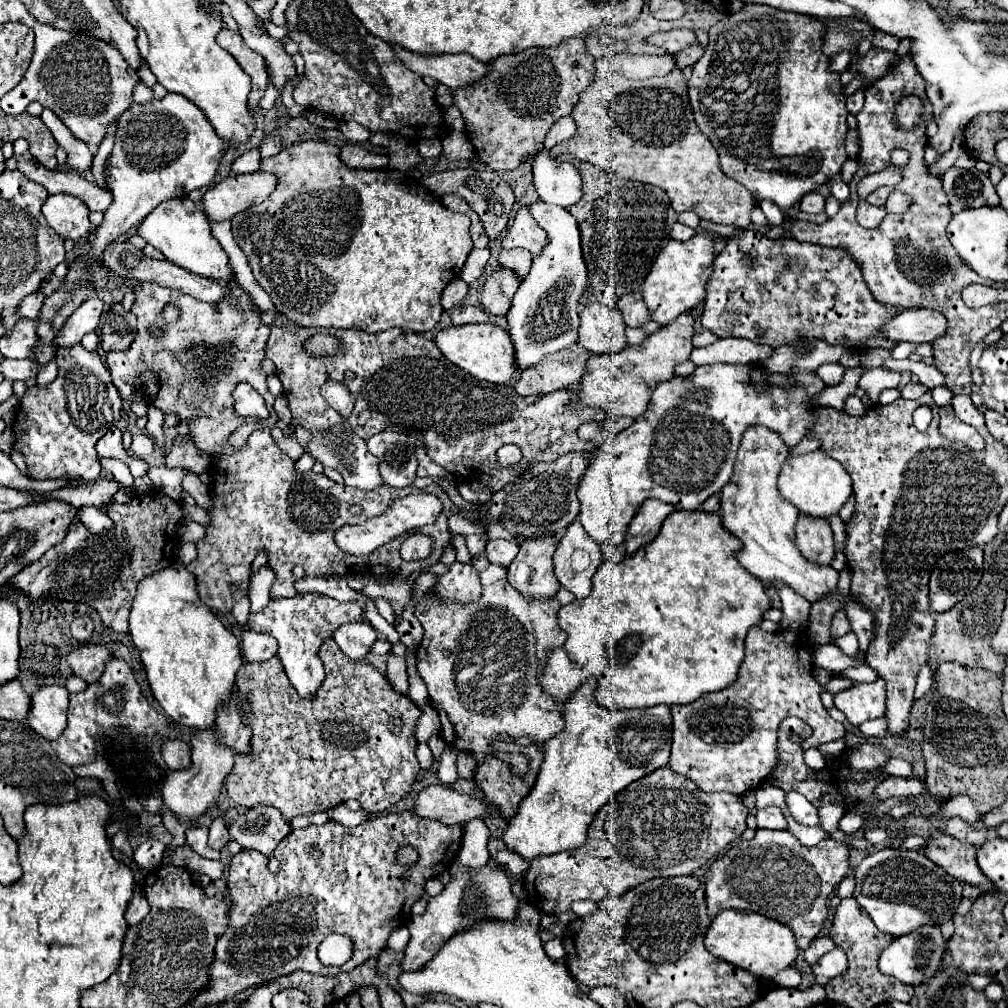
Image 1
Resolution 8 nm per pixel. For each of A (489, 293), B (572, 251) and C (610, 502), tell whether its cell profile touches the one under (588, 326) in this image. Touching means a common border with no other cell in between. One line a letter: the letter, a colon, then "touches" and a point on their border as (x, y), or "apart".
A: apart
B: touches (578, 327)
C: apart

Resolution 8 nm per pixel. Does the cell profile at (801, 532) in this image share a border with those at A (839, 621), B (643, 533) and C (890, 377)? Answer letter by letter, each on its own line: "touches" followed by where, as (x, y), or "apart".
A: apart
B: apart
C: apart

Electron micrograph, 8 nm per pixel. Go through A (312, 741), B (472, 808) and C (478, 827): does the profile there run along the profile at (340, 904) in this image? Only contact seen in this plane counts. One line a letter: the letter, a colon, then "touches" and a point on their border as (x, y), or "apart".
A: touches (381, 813)
B: touches (435, 820)
C: touches (460, 844)

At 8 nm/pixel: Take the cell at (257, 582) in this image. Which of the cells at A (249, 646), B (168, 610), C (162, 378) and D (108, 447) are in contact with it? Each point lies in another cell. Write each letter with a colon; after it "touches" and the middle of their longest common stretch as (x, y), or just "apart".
A: apart
B: apart
C: touches (273, 581)
D: apart

